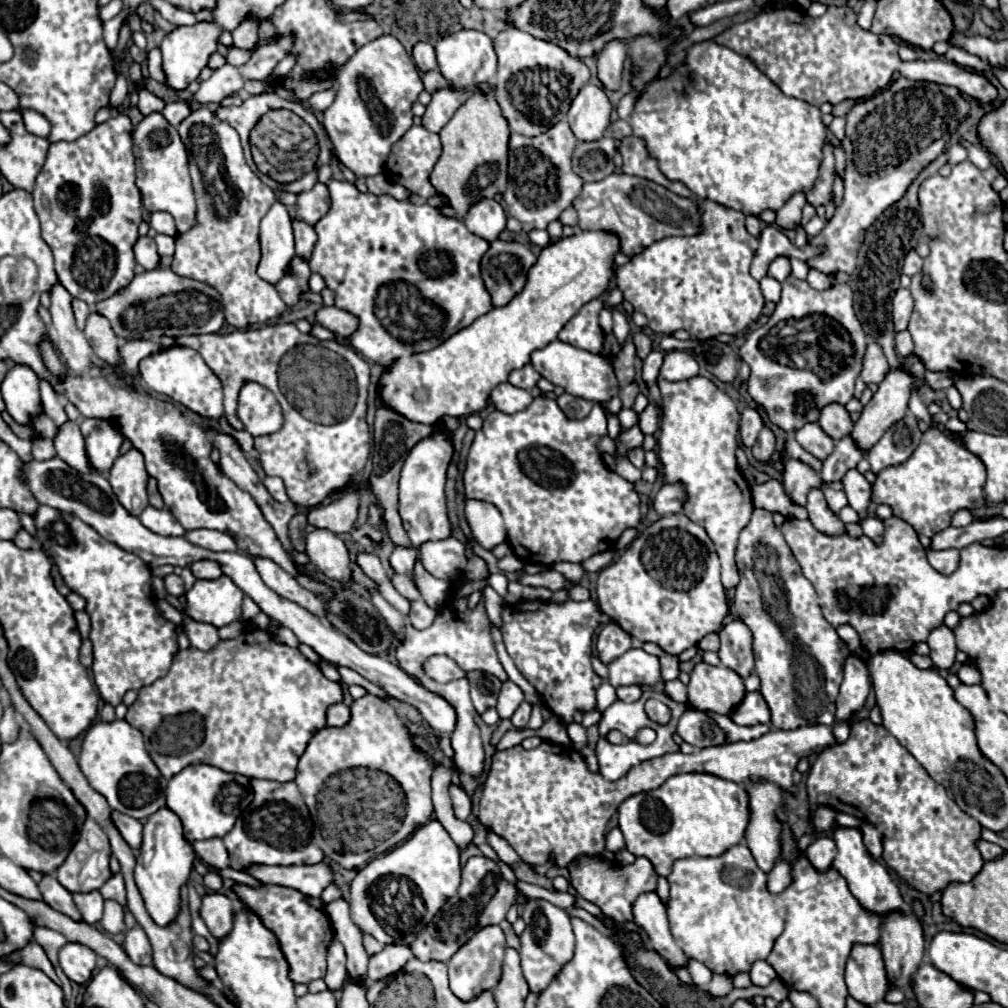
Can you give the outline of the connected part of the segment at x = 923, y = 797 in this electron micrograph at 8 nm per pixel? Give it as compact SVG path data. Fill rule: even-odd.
M860 721L860 723L856 723L856 725L852 725L852 729L850 729L850 737L848 737L848 741L846 743L842 743L842 745L834 745L834 747L828 747L828 749L824 749L818 757L816 757L816 761L811 765L808 773L808 779L806 779L806 787L808 787L808 795L810 795L810 805L812 805L812 811L818 807L818 805L826 805L826 807L832 807L834 811L844 811L844 813L850 813L850 815L854 815L854 817L864 817L866 821L870 821L870 823L874 823L880 831L884 831L884 835L888 837L888 839L884 839L884 855L882 855L882 859L886 861L886 865L888 867L892 867L908 885L912 885L914 889L918 891L922 891L922 893L930 893L932 895L934 891L942 891L948 883L952 883L952 881L962 881L962 883L968 883L980 869L982 869L982 865L984 865L984 859L982 859L982 855L980 855L980 851L976 849L976 839L980 837L980 823L976 821L976 819L972 819L972 817L968 817L968 813L964 813L948 795L946 795L946 791L944 791L944 787L942 785L938 785L924 769L922 769L922 765L906 751L906 747L902 747L882 725L874 725L872 721Z

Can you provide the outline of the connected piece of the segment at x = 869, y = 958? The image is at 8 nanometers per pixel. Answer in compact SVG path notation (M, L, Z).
M854 945L846 963L846 985L848 993L864 1005L884 1001L886 993L894 989L878 945Z

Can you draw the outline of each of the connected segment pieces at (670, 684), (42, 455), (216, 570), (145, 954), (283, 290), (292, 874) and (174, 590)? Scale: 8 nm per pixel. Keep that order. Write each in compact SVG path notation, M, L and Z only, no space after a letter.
M674 679L674 681L666 681L664 693L666 693L670 699L678 701L678 703L686 703L686 685L680 683L678 679Z
M32 439L32 457L34 459L52 459L56 457L54 441L52 439Z
M202 559L202 561L196 561L190 565L192 573L196 579L216 579L222 575L222 567L218 561L208 561L208 559Z
M134 927L132 931L126 931L122 947L136 965L152 965L152 947L144 929Z
M294 257L288 264L291 272L284 275L274 287L278 291L278 295L284 299L286 305L296 305L300 301L300 293L302 291L308 291L308 281L312 272L308 263Z
M254 863L248 869L248 875L268 885L282 885L298 889L304 895L320 897L322 889L330 885L332 871L324 863L316 865L290 865L290 867L272 867Z
M166 575L164 577L164 583L166 583L166 591L174 597L178 597L180 593L184 593L184 581L178 577L178 575Z

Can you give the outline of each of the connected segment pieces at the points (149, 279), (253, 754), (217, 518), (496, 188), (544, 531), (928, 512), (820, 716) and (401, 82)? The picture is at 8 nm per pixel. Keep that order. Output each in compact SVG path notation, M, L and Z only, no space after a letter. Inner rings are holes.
M170 269L144 271L134 275L130 285L108 297L108 301L100 301L96 311L110 321L114 333L122 339L158 341L164 335L174 339L182 335L204 335L216 333L224 323L220 293L200 281L180 277Z
M252 629L252 631L244 631L240 637L236 639L226 639L226 641L218 641L218 645L212 651L200 651L196 647L188 647L188 649L180 649L174 659L172 659L172 667L168 671L166 677L154 681L152 685L144 687L138 691L138 699L128 707L126 713L126 721L136 727L138 731L142 731L144 739L146 739L146 747L148 753L152 757L152 761L156 763L156 767L160 769L164 779L174 777L176 773L180 773L186 765L194 765L194 763L208 763L214 765L218 769L224 769L228 773L242 773L246 777L252 779L274 779L274 781L294 781L296 777L296 765L300 761L300 757L304 755L308 741L314 737L314 733L318 733L320 729L326 727L326 713L328 707L334 703L342 703L344 701L344 691L338 683L332 683L324 677L324 673L320 671L318 665L312 665L310 661L306 661L302 657L302 653L294 647L288 647L284 643L278 643L268 631L262 629Z
M72 375L72 381L64 381L64 385L68 385L68 389L64 389L64 393L60 395L68 397L84 417L118 419L124 437L132 441L132 447L142 451L148 475L158 479L158 489L164 497L166 509L180 521L186 531L206 527L228 533L234 537L240 553L274 561L278 567L290 573L298 581L298 585L312 591L316 597L328 601L336 595L336 589L330 583L304 575L296 569L294 561L284 551L272 525L268 525L254 499L246 491L238 489L220 471L220 467L210 461L212 441L206 431L200 425L192 423L192 419L188 419L176 403L160 401L148 393L136 393L134 389L120 389L120 385L112 385L106 377L100 375Z
M476 87L468 101L454 113L454 117L442 127L442 155L430 175L438 193L450 199L450 207L442 209L444 215L464 217L468 205L504 193L508 179L508 141L510 127L496 101L496 87Z
M536 397L524 411L514 415L492 411L484 419L482 429L476 431L462 473L464 493L468 499L482 499L498 507L506 523L508 543L520 561L540 563L546 567L558 561L580 563L596 553L612 549L616 539L626 529L638 527L640 497L634 489L636 485L618 473L612 473L604 465L596 447L598 439L607 435L606 411L618 415L621 409L620 398L613 397L604 405L595 403L584 421L572 421L560 411L556 401L548 397Z
M930 427L922 435L920 445L910 455L908 461L904 461L900 465L886 467L884 471L880 471L876 475L876 481L872 483L872 503L890 505L892 513L896 517L904 519L906 523L910 523L918 531L918 535L934 537L938 531L950 527L950 519L958 509L976 511L984 505L982 485L984 485L984 465L980 465L980 459L976 455L968 453L968 449L964 449L958 443L954 443L952 439L948 439L940 429Z
M754 509L752 521L742 529L738 539L736 565L740 583L736 585L734 607L738 619L748 625L754 637L754 669L762 681L760 693L772 713L772 727L798 729L804 725L832 725L836 713L834 701L843 680L842 665L850 651L836 629L824 621L814 587L800 573L770 511ZM772 571L780 573L780 585L770 585Z
M382 35L360 47L340 69L336 101L322 119L338 161L358 177L382 173L390 147L412 127L412 105L422 91L418 69L396 37Z

